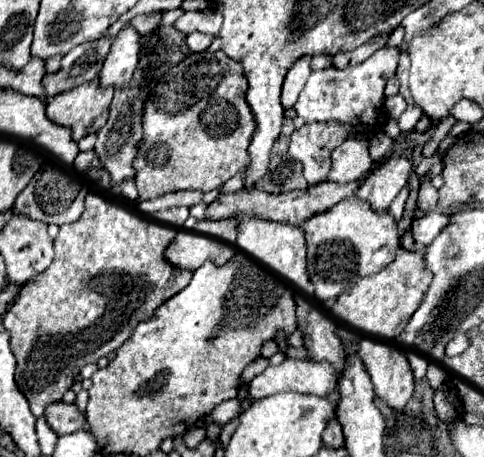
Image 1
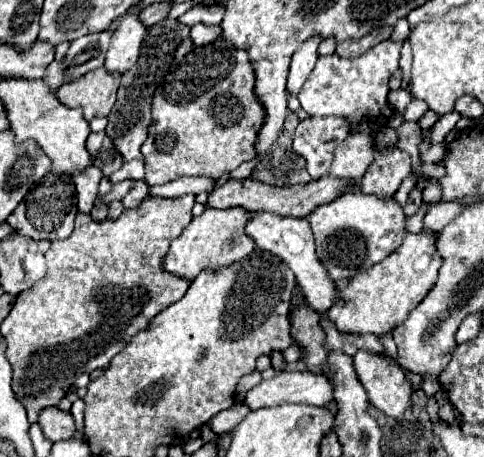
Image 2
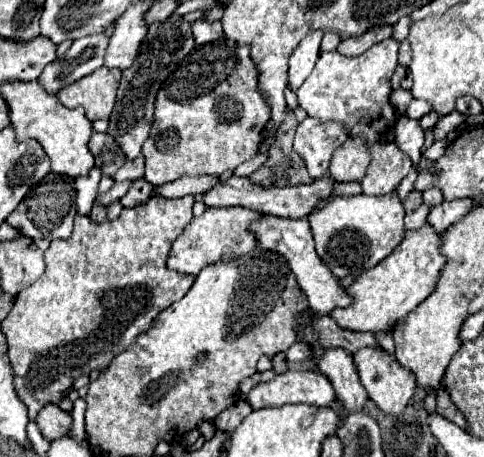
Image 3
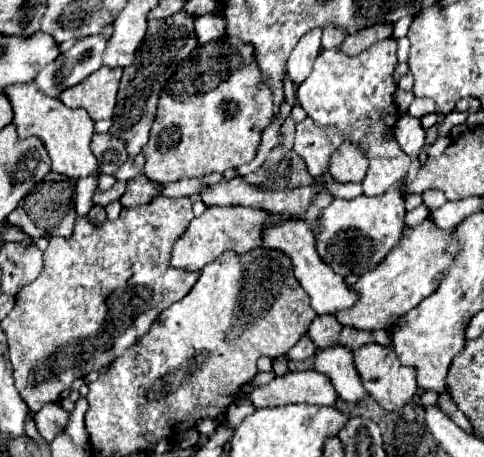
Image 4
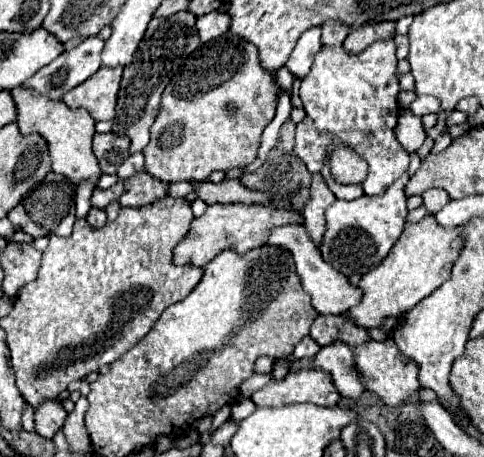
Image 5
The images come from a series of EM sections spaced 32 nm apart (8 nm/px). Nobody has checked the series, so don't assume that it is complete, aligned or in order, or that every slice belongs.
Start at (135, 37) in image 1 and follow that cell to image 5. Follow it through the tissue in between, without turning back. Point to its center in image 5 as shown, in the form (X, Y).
(137, 13)

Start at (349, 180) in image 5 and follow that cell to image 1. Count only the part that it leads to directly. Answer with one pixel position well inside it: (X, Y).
(351, 163)

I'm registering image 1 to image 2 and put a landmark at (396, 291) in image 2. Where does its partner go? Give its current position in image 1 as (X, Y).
(388, 307)

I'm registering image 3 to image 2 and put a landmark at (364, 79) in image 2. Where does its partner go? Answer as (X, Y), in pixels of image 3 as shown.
(364, 79)

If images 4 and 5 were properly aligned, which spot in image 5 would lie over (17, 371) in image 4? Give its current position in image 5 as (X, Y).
(17, 371)

